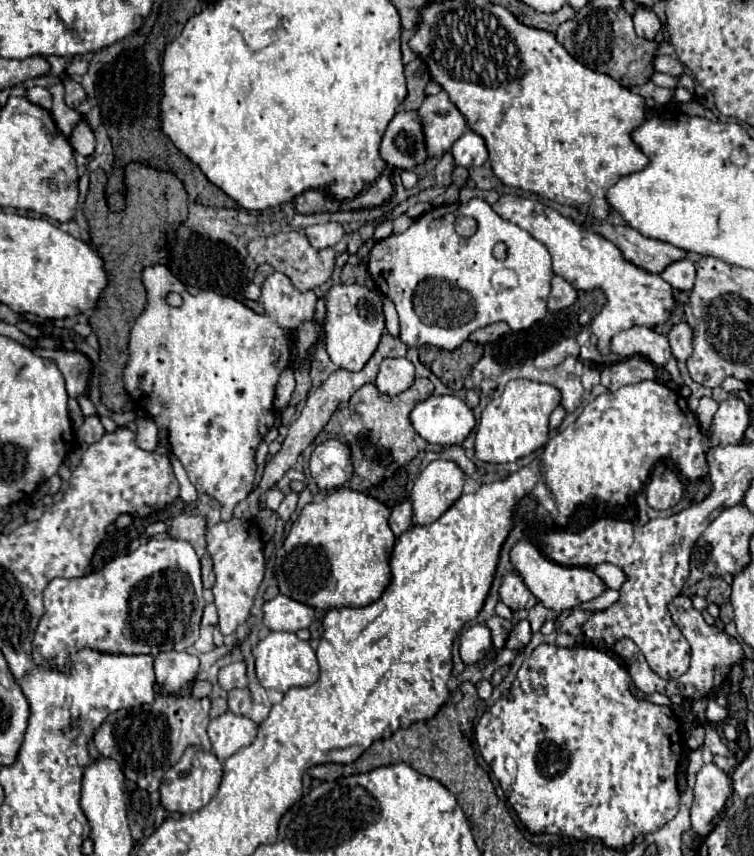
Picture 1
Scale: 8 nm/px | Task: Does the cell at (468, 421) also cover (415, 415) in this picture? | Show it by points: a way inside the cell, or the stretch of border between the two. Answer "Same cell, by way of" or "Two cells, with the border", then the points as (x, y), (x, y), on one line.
Same cell, by way of (463, 423)

